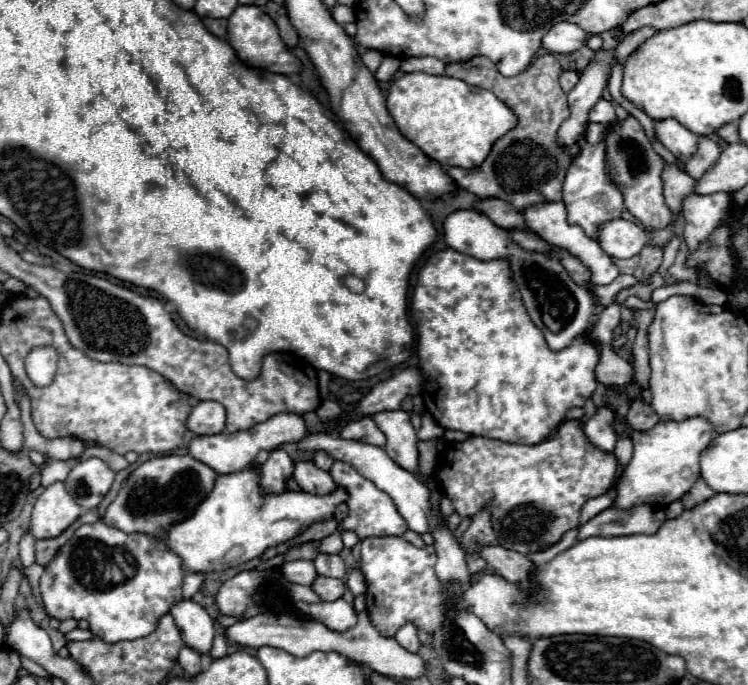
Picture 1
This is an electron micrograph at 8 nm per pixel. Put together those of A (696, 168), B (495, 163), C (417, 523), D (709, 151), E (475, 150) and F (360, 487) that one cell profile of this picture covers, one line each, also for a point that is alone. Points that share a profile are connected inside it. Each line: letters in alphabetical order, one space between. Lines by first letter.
A D
B
C
E
F

